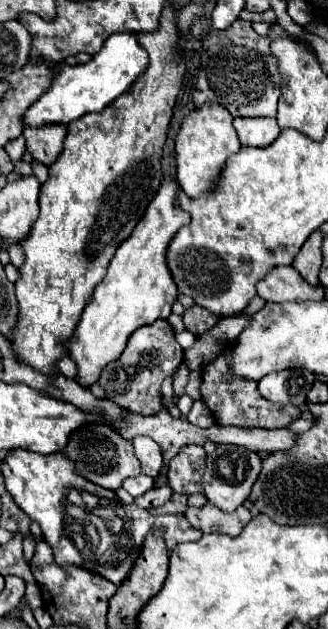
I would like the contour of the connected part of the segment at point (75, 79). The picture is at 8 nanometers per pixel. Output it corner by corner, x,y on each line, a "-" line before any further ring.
119,32
111,34
105,40
103,48
87,62
77,66
59,66
59,74
51,84
51,90
43,94
29,110
23,114
23,124
69,124
89,112
101,112
107,108
117,96
131,90
137,78
147,70
147,52
139,44
135,32

